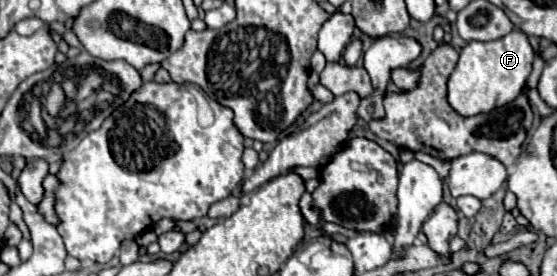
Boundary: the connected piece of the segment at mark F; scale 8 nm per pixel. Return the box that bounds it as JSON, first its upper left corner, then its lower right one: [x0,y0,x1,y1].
[448,30,534,116]

